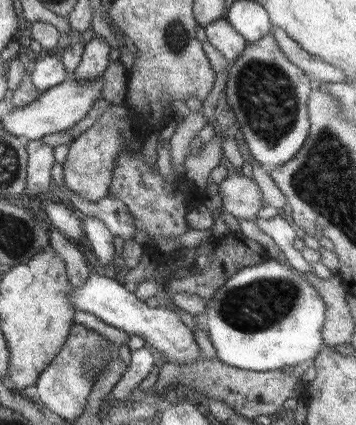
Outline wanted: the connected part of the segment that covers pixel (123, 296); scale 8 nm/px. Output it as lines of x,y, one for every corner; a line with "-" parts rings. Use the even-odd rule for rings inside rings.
95,266
88,273
87,280
78,288
70,288
69,300
75,309
94,314
99,320
123,330
126,334
141,337
145,344
153,346
163,354
165,361
177,365
191,364
196,358
202,358
192,331
179,319
177,311
166,309
164,306
147,307
144,301
137,299
122,284
106,278

